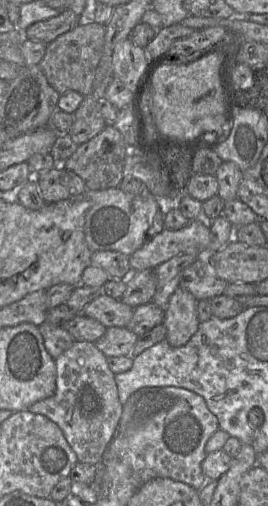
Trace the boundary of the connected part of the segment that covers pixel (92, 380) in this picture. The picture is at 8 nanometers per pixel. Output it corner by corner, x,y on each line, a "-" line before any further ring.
74,341
72,346
55,359
56,365
56,390
54,395
44,400
35,402
27,411
42,414
55,422
75,452
81,463
100,464
104,452
115,437
122,415
123,405
119,400
115,374
108,366
107,357
95,343
88,341

